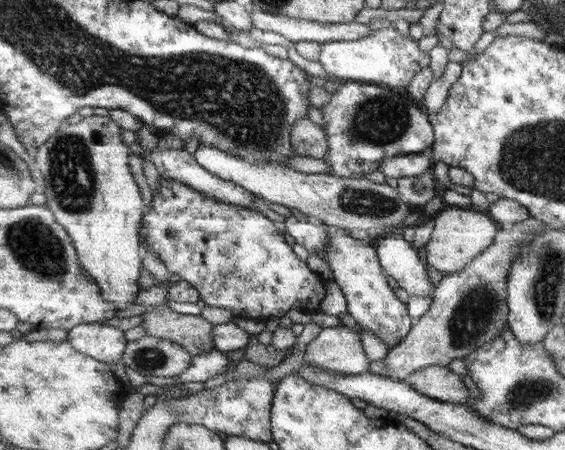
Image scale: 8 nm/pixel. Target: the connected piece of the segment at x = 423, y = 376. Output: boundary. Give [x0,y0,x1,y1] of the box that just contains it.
[405,366,471,404]

